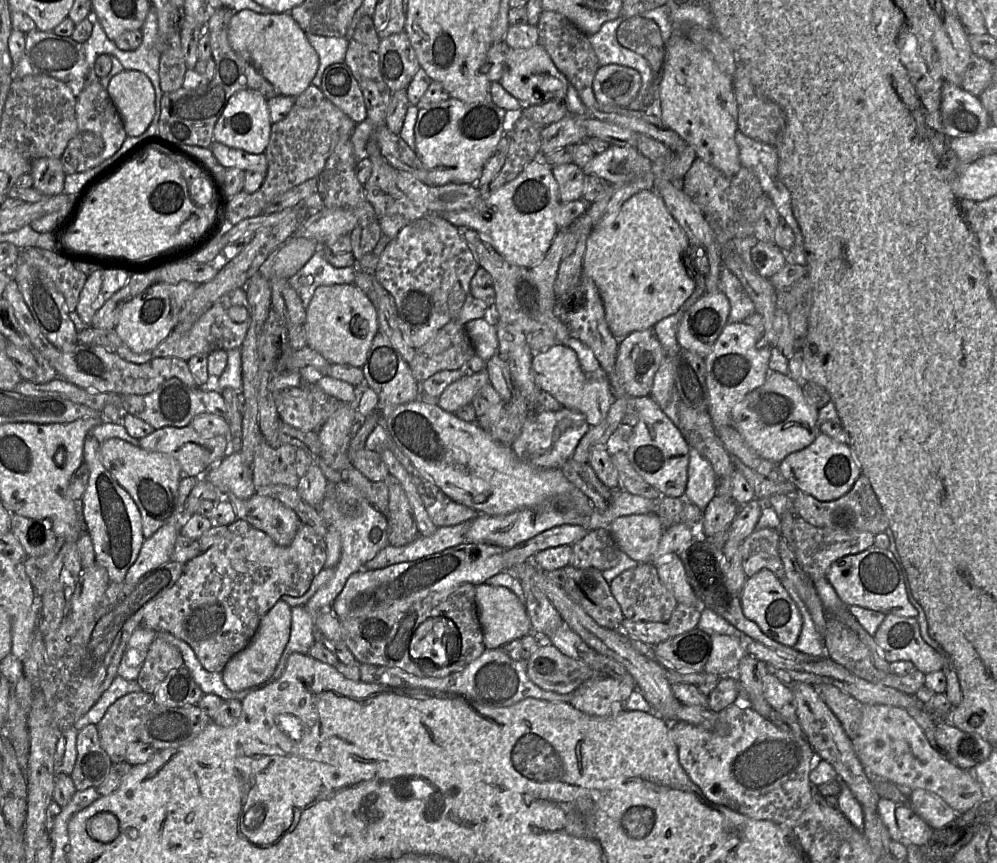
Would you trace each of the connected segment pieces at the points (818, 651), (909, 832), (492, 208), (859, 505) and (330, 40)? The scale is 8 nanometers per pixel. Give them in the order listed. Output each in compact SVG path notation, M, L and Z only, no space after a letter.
M786 577L781 578L780 581L796 604L802 618L801 631L793 648L817 659L826 658L826 647L824 646L823 635L816 629L806 606L800 599L792 582Z
M908 803L896 807L895 817L905 845L914 844L920 847L931 837L934 829L918 816Z
M539 158L531 161L514 180L506 183L500 189L483 193L481 201L473 209L431 214L441 216L456 228L467 227L475 230L507 262L530 269L544 259L552 245L558 232L556 217L560 204L559 188L552 168Z
M864 474L858 477L853 487L846 494L837 499L820 501L807 493L795 489L792 500L795 515L816 527L836 531L867 531L873 535L884 532L888 527L888 520L869 479Z
M307 32L306 37L319 57L319 67L312 85L320 89L325 69L331 64L345 62L349 40L346 37L327 37Z

